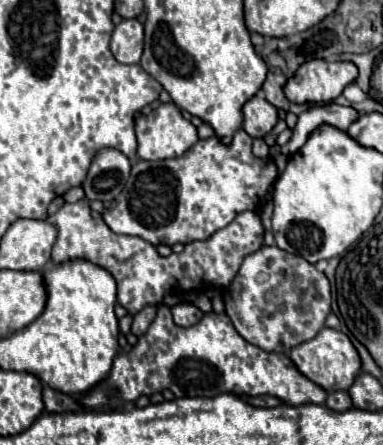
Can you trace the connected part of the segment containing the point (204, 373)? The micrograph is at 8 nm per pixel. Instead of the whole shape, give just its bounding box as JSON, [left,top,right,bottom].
[80,307,326,409]

